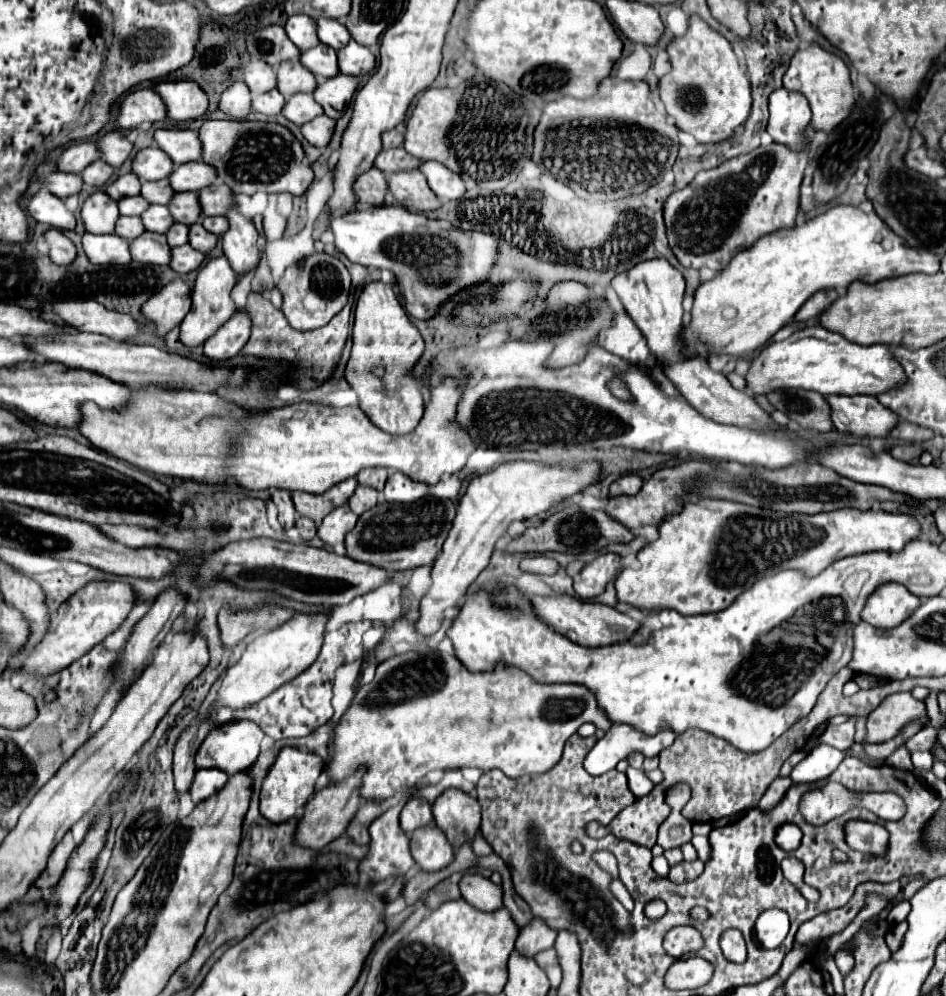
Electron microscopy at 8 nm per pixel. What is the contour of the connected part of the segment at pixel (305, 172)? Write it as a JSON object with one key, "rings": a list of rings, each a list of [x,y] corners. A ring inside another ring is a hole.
{"rings":[[[204,120],[198,130],[202,140],[202,160],[218,170],[218,178],[234,194],[256,192],[290,192],[300,196],[314,180],[314,172],[306,160],[302,144],[296,136],[272,122],[236,122],[236,120]]]}

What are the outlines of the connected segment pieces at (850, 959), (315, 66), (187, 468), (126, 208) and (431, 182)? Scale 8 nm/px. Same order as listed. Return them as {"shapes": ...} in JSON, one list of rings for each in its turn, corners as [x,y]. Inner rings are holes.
{"shapes":[[[[846,950],[836,952],[834,954],[834,962],[836,962],[836,966],[838,966],[838,970],[840,970],[842,976],[848,974],[848,972],[852,972],[852,968],[854,968],[854,956],[850,952],[846,952]]],[[[324,44],[302,52],[300,62],[306,68],[310,68],[318,78],[334,78],[334,74],[340,72],[336,50],[330,50],[330,46],[324,46]]],[[[444,378],[442,384],[432,388],[432,402],[428,400],[424,404],[424,418],[416,426],[414,434],[404,436],[386,434],[384,430],[378,430],[378,426],[372,426],[370,418],[366,418],[366,412],[360,406],[340,408],[332,404],[298,402],[270,410],[268,414],[246,416],[244,410],[224,402],[216,394],[200,390],[158,390],[158,386],[134,388],[134,406],[126,406],[126,410],[102,410],[100,406],[94,406],[94,402],[86,402],[86,406],[82,406],[82,422],[78,424],[78,430],[96,448],[142,470],[192,478],[208,484],[220,484],[226,478],[236,478],[236,482],[248,490],[284,488],[322,494],[334,484],[356,476],[362,468],[384,466],[398,470],[416,482],[426,482],[432,486],[442,478],[442,474],[462,470],[468,456],[476,450],[470,434],[466,434],[466,430],[462,430],[462,426],[456,422],[456,408],[464,386],[466,380]]],[[[142,196],[122,198],[122,200],[118,202],[120,214],[124,214],[124,216],[140,216],[148,206],[150,206],[150,202],[146,202]]],[[[432,160],[430,162],[424,162],[420,170],[426,176],[428,186],[432,188],[432,192],[442,202],[458,200],[458,198],[464,196],[464,192],[466,192],[464,180],[458,174],[454,174],[452,170],[448,170],[446,166],[442,166],[440,162],[432,162]]]]}

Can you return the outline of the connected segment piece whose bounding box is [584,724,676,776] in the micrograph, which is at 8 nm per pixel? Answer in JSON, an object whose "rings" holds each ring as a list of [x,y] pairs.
{"rings":[[[612,724],[606,736],[598,740],[596,746],[588,752],[584,760],[584,768],[590,770],[592,776],[598,776],[604,774],[606,770],[616,768],[620,760],[628,758],[634,752],[640,752],[644,756],[658,756],[660,750],[664,750],[674,742],[674,738],[676,734],[672,730],[662,730],[662,734],[646,736],[646,734],[638,734],[634,726]]]}

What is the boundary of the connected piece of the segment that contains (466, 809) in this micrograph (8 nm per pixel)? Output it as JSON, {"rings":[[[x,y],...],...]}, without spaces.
{"rings":[[[444,790],[438,796],[438,802],[432,804],[432,814],[454,848],[472,840],[480,830],[478,800],[462,790]]]}

